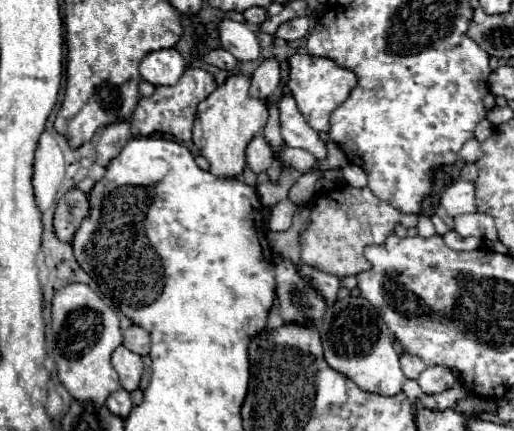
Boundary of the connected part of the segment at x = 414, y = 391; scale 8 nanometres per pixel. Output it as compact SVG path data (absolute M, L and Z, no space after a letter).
M407 379L405 381L405 385L403 385L403 393L409 397L409 401L411 401L411 405L415 407L415 411L413 411L413 415L417 415L417 409L419 409L419 399L421 399L421 387L417 385L417 381L413 381L413 379Z

